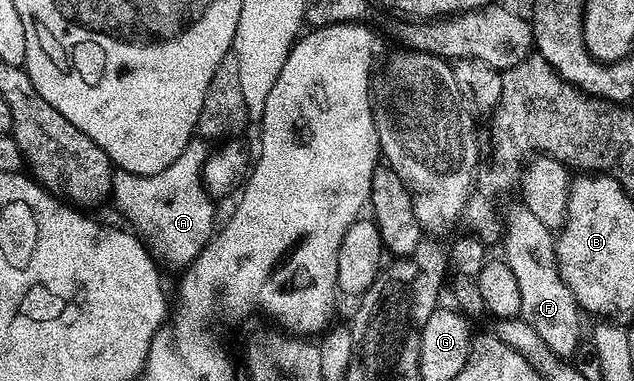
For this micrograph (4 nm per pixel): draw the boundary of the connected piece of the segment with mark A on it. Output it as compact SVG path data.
M193 140L182 148L182 156L170 164L170 168L162 168L162 172L153 174L135 174L119 168L112 171L112 192L111 197L116 198L120 205L120 210L128 218L133 218L136 222L141 222L144 226L149 226L156 233L156 238L160 241L160 246L164 249L164 254L179 268L187 268L197 256L206 249L208 241L214 236L217 229L216 206L210 197L206 185L206 167L210 146L207 141Z

